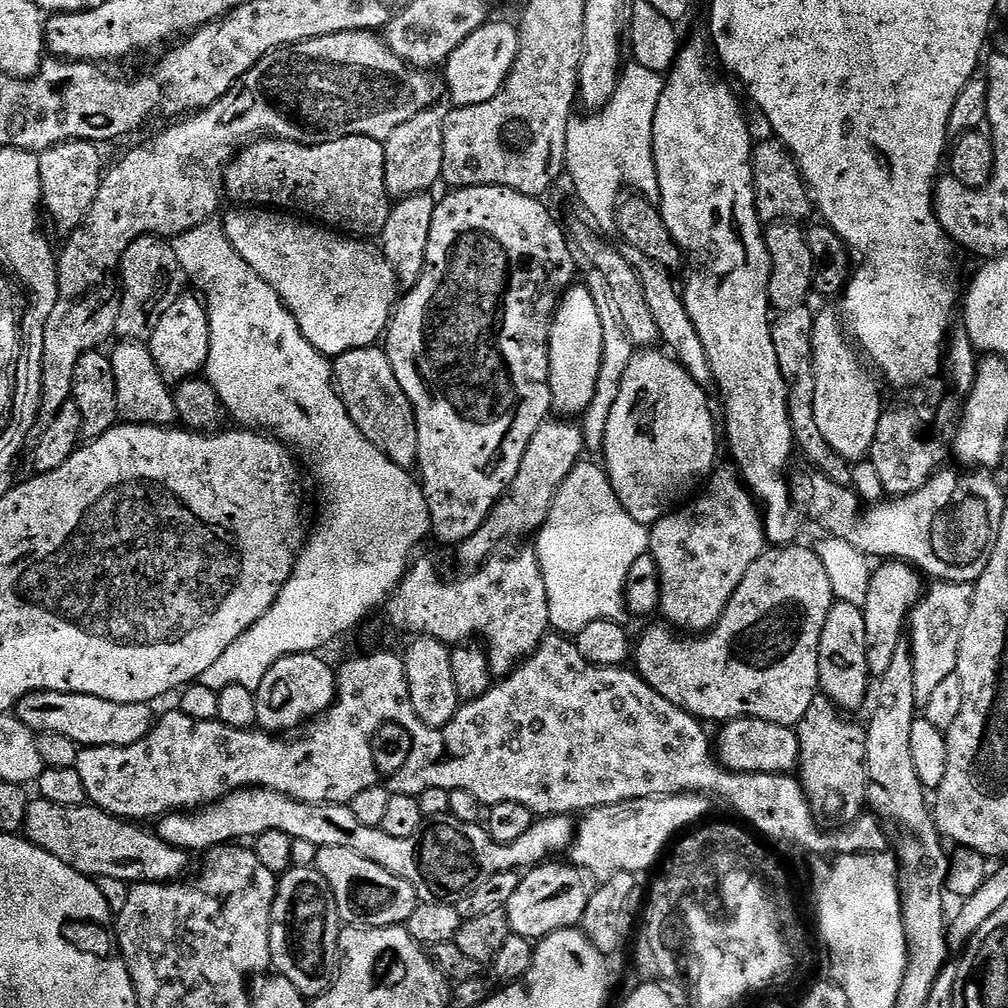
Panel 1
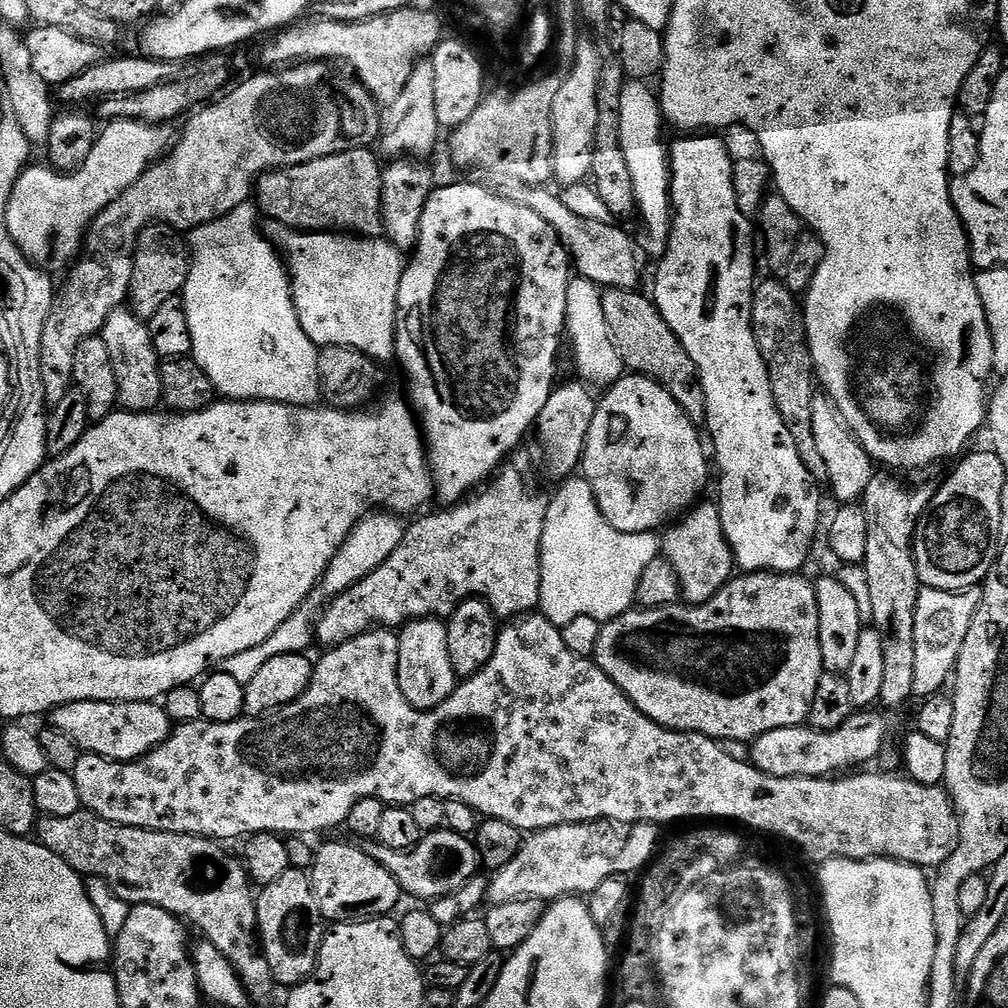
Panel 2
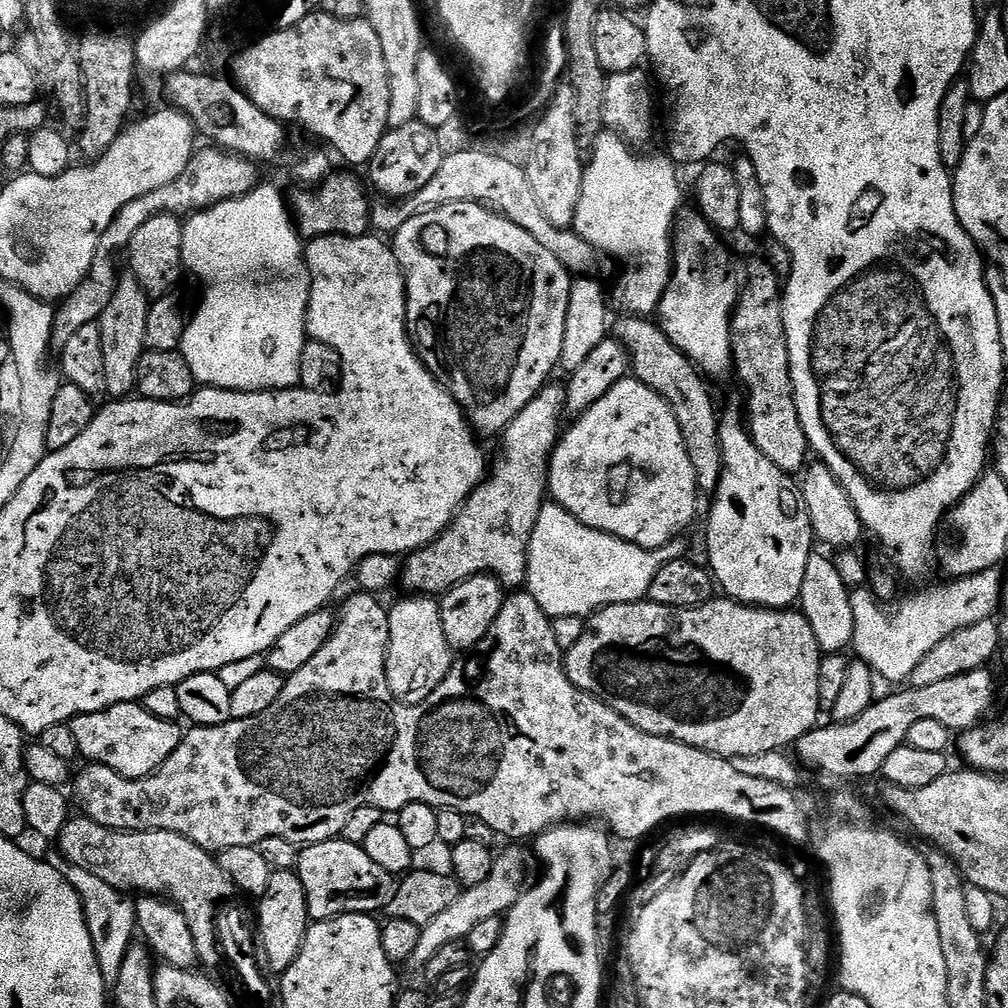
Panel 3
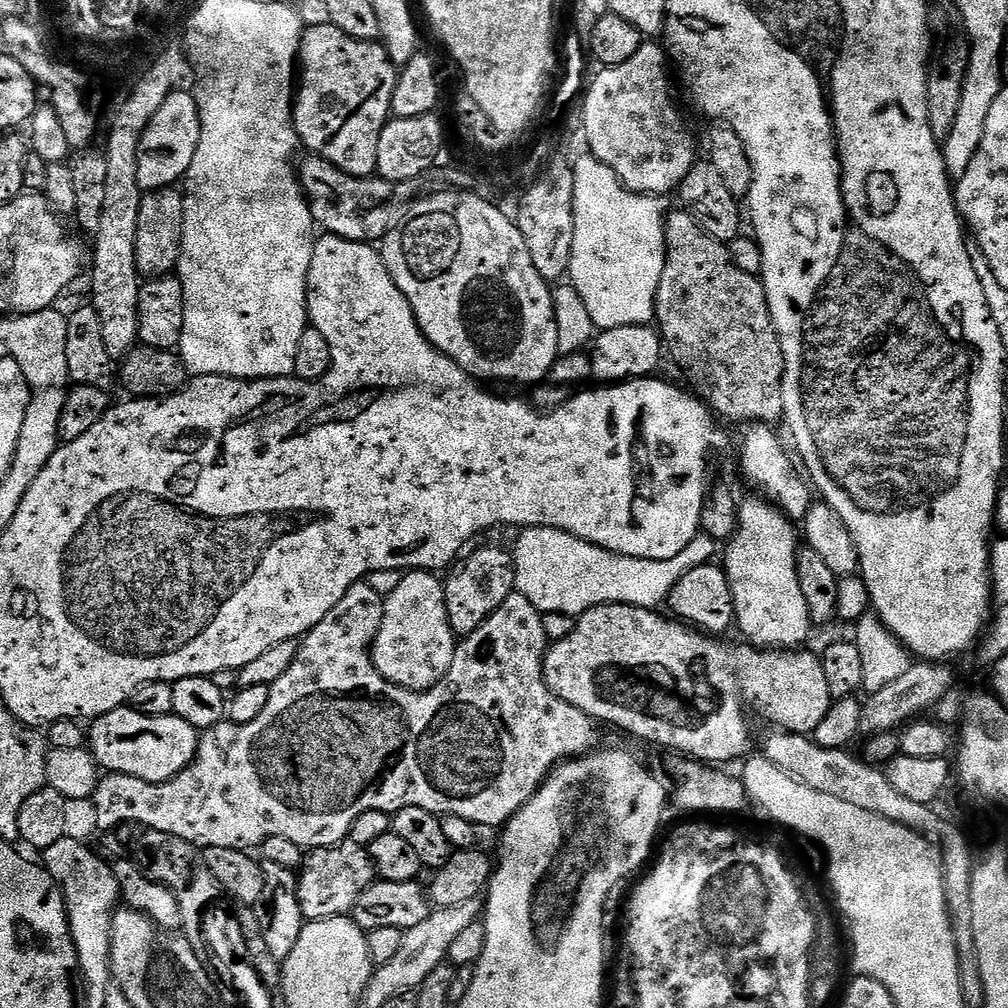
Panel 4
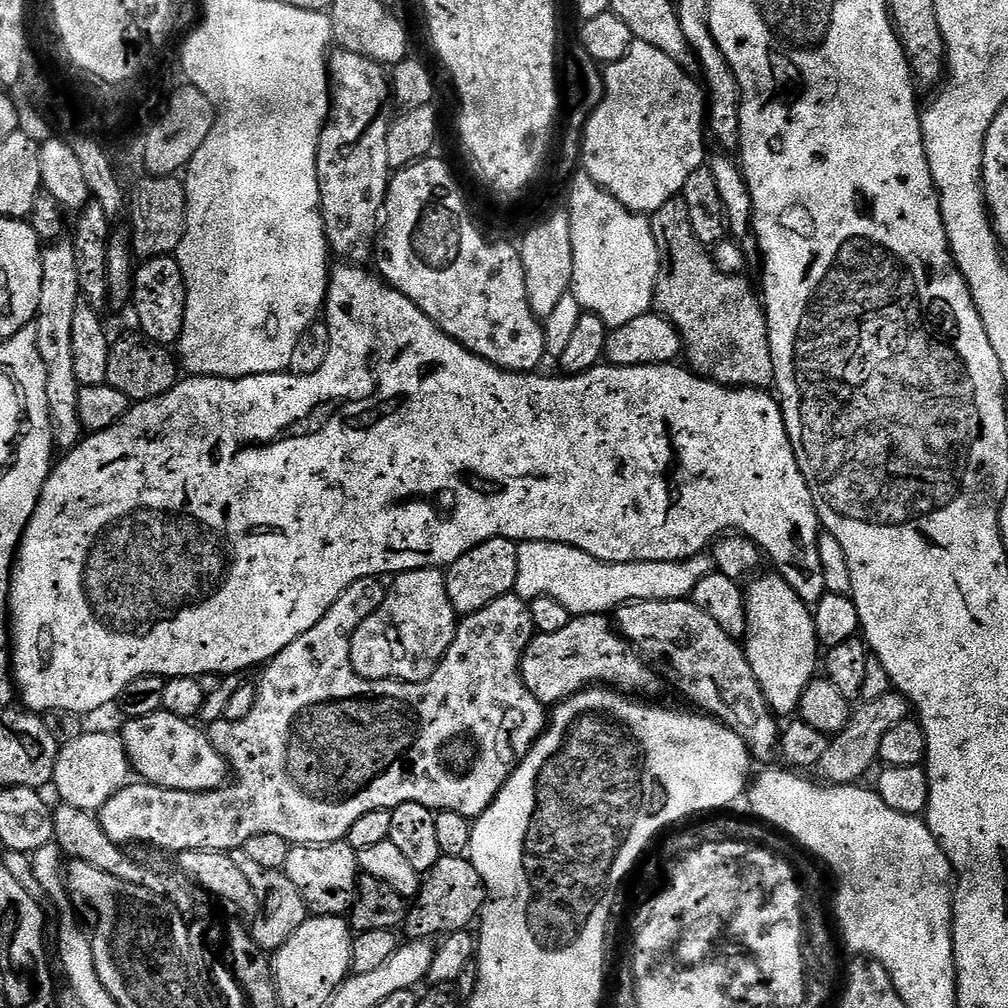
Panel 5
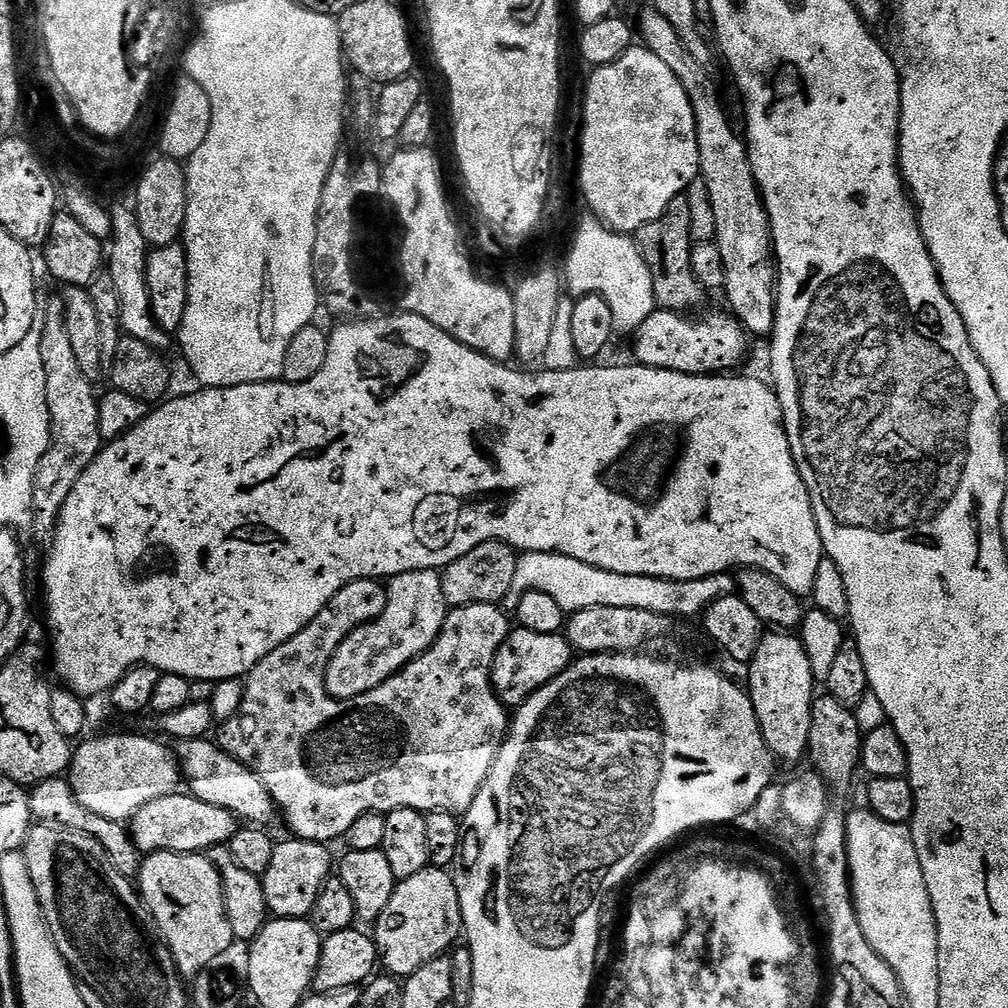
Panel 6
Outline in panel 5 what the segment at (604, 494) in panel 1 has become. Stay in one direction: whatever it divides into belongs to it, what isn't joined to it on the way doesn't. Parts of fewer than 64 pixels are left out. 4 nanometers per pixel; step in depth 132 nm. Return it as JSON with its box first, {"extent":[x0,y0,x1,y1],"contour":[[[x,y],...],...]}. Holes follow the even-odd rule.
{"extent":[515,540,714,616],"contour":[[[526,540],[518,547],[518,578],[515,595],[531,602],[545,596],[562,602],[573,616],[608,614],[633,600],[682,600],[691,597],[694,586],[714,571],[708,554],[674,562],[607,564],[574,546]]]}

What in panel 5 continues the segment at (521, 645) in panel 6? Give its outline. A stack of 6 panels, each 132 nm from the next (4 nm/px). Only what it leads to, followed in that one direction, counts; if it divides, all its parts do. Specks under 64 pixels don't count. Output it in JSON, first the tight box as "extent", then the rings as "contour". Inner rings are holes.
{"extent":[520,614,660,706],"contour":[[[604,614],[578,616],[569,619],[563,630],[533,636],[520,658],[520,678],[526,690],[545,706],[555,706],[589,686],[607,686],[621,694],[656,698],[660,680],[651,671],[655,672],[630,651],[628,642],[614,631],[609,617]]]}

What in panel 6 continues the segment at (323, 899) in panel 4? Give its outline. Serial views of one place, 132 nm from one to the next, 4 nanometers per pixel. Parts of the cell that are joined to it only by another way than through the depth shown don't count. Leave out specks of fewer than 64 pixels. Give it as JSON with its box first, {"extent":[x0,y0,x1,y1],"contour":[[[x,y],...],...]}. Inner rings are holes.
{"extent":[262,839,334,920],"contour":[[[281,839],[277,843],[276,849],[274,850],[274,858],[270,858],[270,870],[266,870],[266,874],[262,878],[262,883],[269,913],[276,918],[298,920],[311,917],[312,907],[318,902],[325,882],[333,875],[334,856],[332,860],[331,847],[328,844],[319,844],[316,840],[287,839],[284,841]]]}

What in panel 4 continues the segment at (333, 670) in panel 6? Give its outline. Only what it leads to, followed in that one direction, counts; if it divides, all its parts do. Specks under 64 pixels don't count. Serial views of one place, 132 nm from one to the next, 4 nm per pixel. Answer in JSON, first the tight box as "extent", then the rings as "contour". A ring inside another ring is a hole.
{"extent":[372,570,458,692],"contour":[[[408,570],[399,577],[392,593],[384,596],[382,626],[372,643],[372,661],[378,674],[411,692],[425,692],[442,682],[456,653],[458,637],[446,614],[444,585],[436,576],[428,570]]]}

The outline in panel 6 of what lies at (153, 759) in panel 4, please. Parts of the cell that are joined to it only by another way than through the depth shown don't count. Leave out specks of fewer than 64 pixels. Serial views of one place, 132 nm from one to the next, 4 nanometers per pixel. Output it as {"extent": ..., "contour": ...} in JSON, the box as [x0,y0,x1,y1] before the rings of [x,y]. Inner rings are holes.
{"extent":[174,739,278,826],"contour":[[[211,739],[181,740],[175,745],[174,755],[179,763],[183,783],[188,784],[187,791],[197,796],[202,802],[210,802],[210,806],[218,806],[222,810],[230,810],[237,821],[247,822],[252,826],[268,826],[278,809],[272,800],[270,790],[241,760],[235,760],[229,752],[224,751],[219,743]]]}

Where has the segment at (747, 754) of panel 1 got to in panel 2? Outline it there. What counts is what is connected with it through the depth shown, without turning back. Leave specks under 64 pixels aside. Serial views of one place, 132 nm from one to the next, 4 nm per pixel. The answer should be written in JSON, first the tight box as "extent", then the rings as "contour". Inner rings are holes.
{"extent":[750,711,888,778],"contour":[[[857,711],[833,732],[822,732],[811,726],[770,730],[751,741],[750,763],[774,778],[828,778],[857,766],[871,765],[868,763],[883,750],[888,740],[888,720],[883,711],[876,711]]]}

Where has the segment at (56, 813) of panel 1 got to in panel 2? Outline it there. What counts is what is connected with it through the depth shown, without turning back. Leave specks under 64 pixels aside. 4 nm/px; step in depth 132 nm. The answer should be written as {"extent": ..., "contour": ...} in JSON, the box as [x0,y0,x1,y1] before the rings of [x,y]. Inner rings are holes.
{"extent":[38,810,272,1001],"contour":[[[87,810],[70,818],[45,816],[38,824],[38,842],[62,858],[81,876],[105,880],[127,904],[153,904],[183,918],[210,941],[236,969],[253,1001],[272,996],[272,971],[258,947],[256,896],[243,863],[231,860],[221,845],[204,836],[155,832],[149,828],[106,822]]]}

